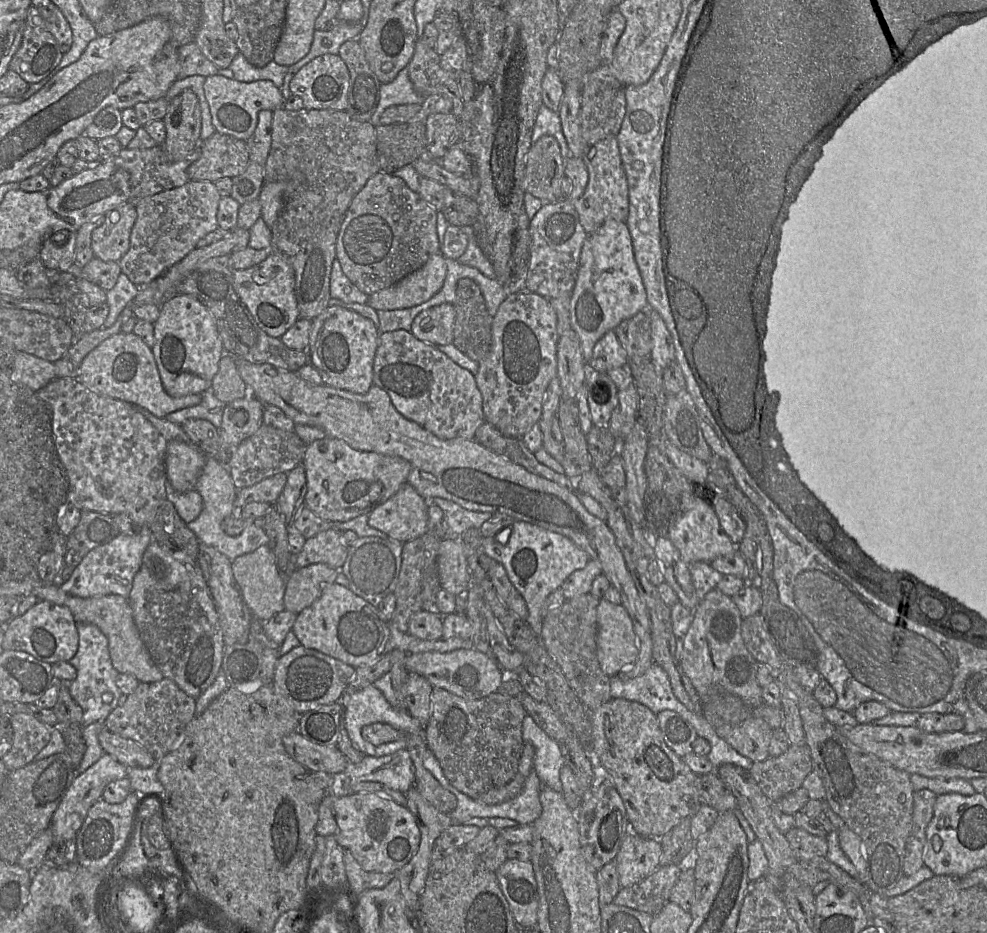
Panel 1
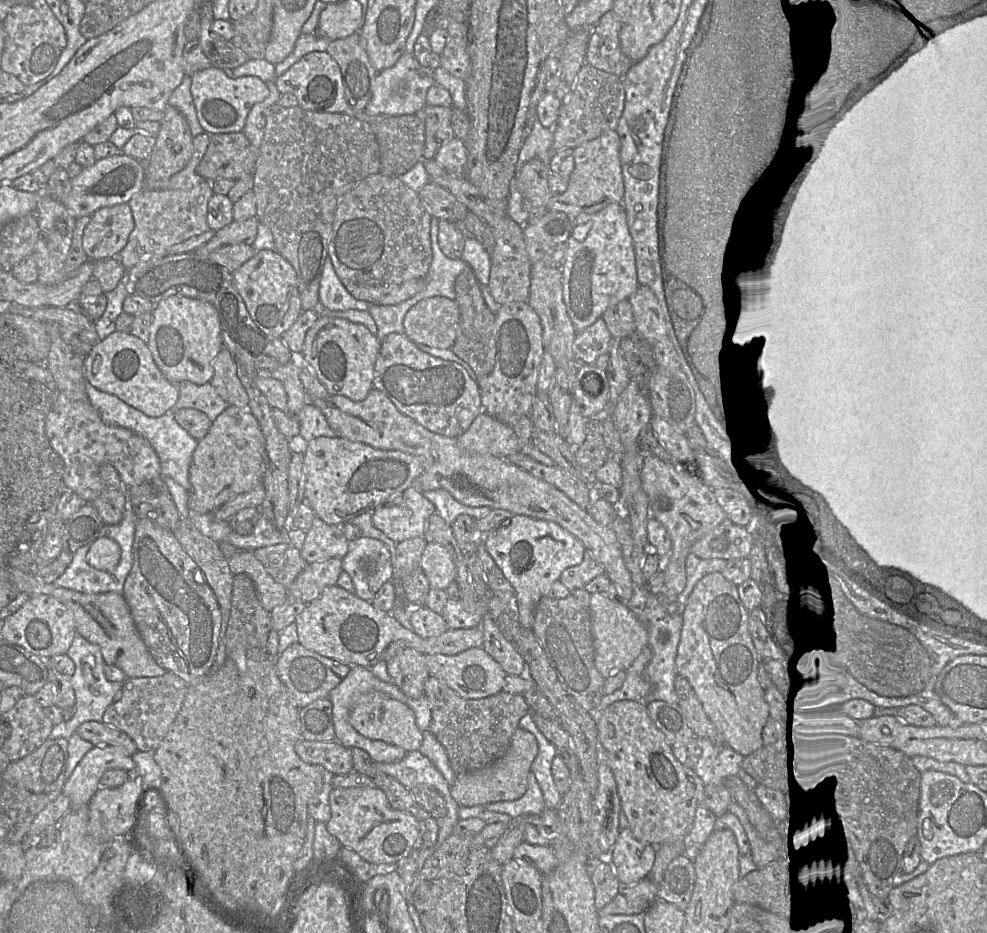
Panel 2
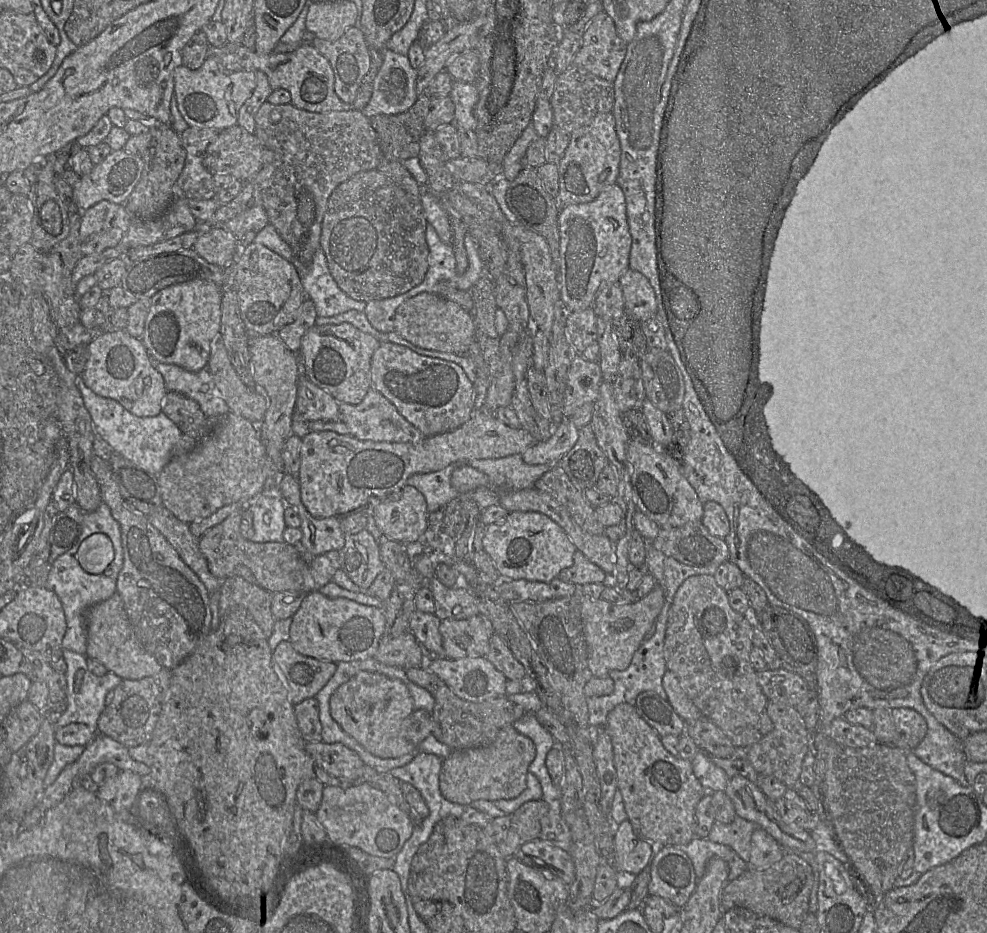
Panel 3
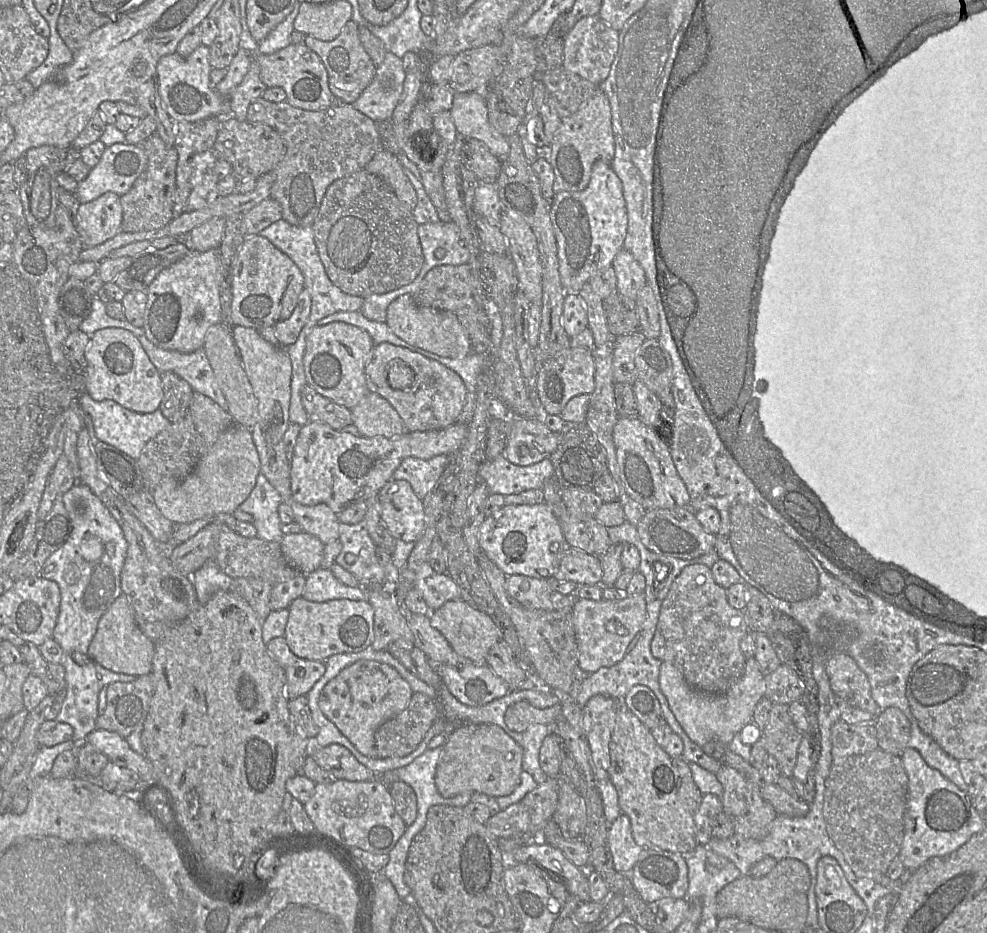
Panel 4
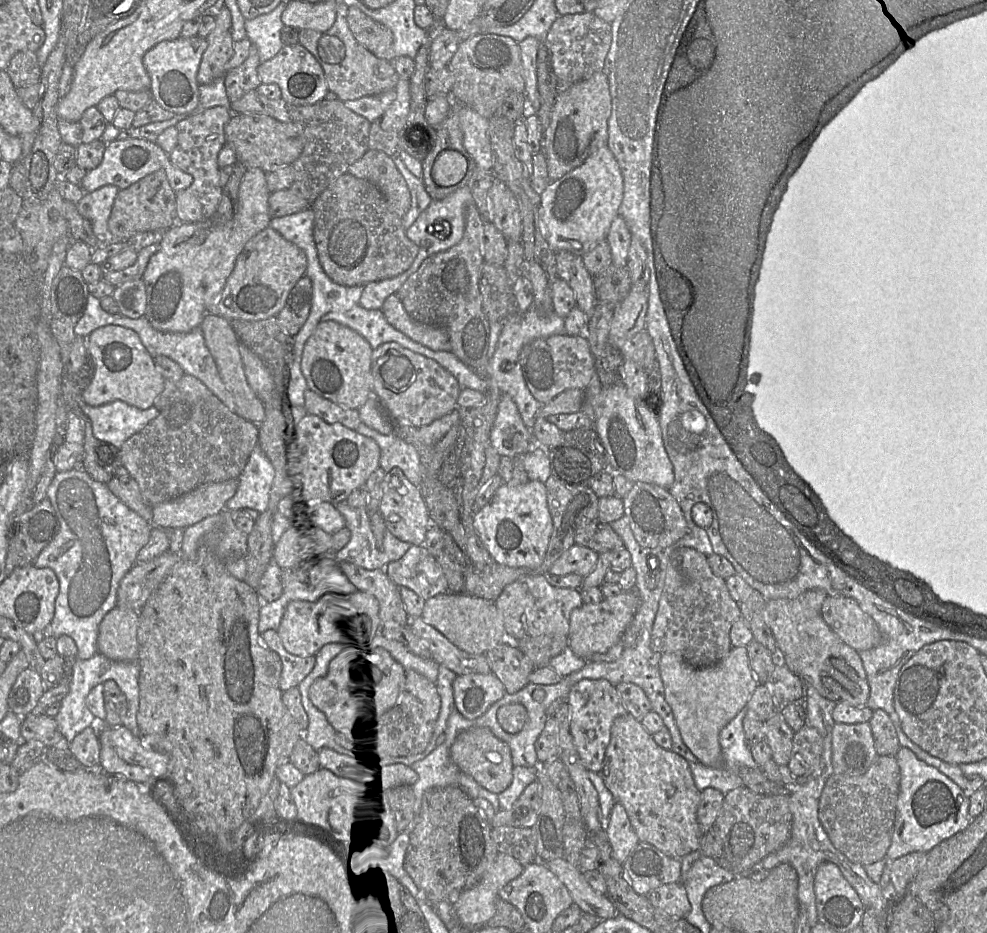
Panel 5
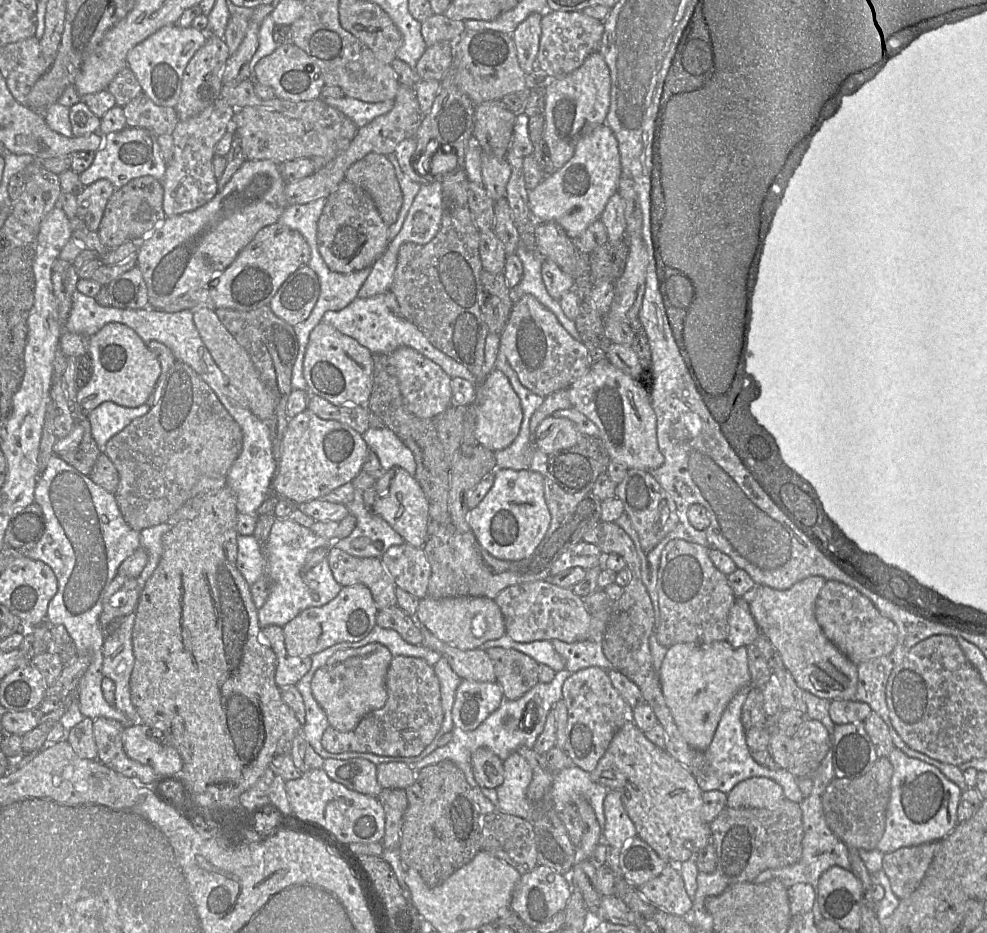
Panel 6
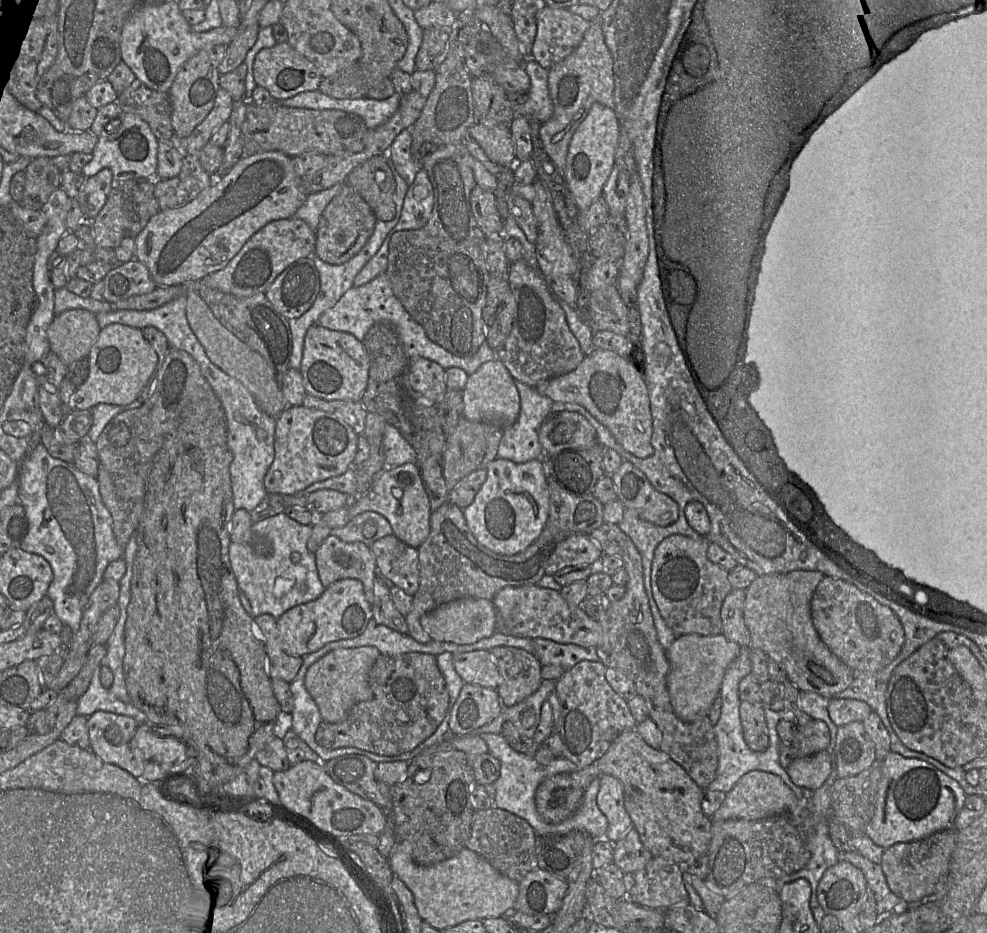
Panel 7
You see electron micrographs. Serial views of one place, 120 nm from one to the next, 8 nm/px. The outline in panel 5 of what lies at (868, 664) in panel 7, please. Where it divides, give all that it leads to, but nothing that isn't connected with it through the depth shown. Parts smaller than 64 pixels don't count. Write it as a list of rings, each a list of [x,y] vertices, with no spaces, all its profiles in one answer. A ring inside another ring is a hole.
[[[828,595],[822,603],[821,613],[832,631],[857,652],[872,649],[883,642],[875,621],[852,598]]]

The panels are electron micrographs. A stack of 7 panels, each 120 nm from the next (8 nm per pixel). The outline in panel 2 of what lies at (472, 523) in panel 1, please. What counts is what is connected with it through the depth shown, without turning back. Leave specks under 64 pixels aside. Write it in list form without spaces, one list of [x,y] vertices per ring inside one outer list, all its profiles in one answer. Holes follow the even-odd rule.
[[[444,489],[426,490],[422,492],[423,495],[434,504],[436,512],[449,525],[461,514],[469,515],[478,520],[492,510],[490,507],[486,506],[473,507],[465,505],[456,500]]]

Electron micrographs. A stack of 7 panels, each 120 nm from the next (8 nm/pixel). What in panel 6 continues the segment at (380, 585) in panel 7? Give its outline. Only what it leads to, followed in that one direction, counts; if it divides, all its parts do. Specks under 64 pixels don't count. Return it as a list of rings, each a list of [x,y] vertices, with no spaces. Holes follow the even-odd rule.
[[[397,605],[378,610],[376,624],[396,631],[409,644],[423,644],[421,626],[414,617],[406,614]]]

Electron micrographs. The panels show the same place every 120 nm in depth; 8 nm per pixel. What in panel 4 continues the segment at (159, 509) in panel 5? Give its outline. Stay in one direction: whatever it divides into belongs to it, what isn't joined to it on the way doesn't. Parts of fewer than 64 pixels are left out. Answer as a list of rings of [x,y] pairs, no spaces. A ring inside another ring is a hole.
[[[234,424],[218,437],[188,476],[180,480],[164,478],[152,495],[162,515],[174,524],[212,519],[219,514],[232,514],[238,510],[255,487],[260,472],[260,458],[252,430]]]

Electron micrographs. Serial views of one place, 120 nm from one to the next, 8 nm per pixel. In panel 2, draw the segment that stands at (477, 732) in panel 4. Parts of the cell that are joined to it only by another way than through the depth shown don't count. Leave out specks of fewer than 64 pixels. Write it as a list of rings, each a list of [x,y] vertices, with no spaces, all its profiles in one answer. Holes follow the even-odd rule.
[[[517,728],[504,756],[480,770],[456,774],[455,782],[450,786],[450,795],[459,807],[518,800],[527,790],[528,774],[537,753],[538,744],[534,735]]]

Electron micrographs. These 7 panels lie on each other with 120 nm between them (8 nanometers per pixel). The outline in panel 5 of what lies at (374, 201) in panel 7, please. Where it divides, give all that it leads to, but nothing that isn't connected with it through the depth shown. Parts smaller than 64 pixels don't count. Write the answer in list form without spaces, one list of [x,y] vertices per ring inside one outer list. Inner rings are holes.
[[[369,149],[349,166],[347,173],[374,184],[385,197],[388,208],[398,216],[403,217],[409,210],[411,194],[407,183],[386,153]]]

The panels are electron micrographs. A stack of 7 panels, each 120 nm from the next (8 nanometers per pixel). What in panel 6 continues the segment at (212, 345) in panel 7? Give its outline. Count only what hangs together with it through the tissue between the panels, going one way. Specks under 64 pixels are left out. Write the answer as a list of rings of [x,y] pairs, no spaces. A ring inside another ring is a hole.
[[[197,308],[193,311],[193,321],[214,362],[230,383],[247,399],[251,412],[259,420],[270,423],[276,409],[275,391],[269,390],[261,381],[247,351],[224,327],[214,310]]]

